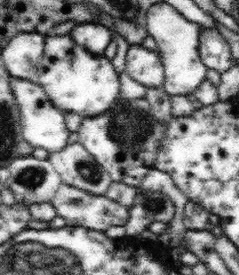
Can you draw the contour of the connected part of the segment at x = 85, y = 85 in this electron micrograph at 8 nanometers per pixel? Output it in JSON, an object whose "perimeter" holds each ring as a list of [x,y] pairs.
{"perimeter":[[[48,34],[44,42],[40,60],[37,60],[36,83],[46,91],[56,108],[61,111],[72,111],[82,118],[92,117],[106,112],[106,109],[120,97],[119,74],[105,55],[96,55],[79,46],[69,34]]]}

